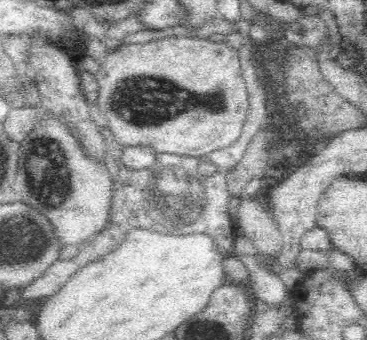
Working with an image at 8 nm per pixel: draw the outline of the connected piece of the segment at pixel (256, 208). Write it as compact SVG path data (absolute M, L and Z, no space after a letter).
M241 201L236 227L241 228L243 236L251 241L257 258L269 261L277 258L283 240L265 205L257 201Z

